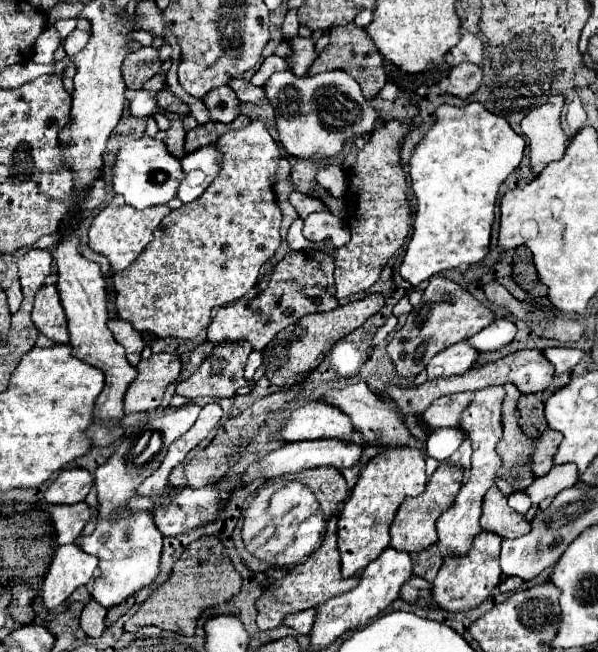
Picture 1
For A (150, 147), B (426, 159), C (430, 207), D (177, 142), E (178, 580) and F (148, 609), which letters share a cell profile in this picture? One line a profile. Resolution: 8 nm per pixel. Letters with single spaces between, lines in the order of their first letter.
A
B C
D
E F

